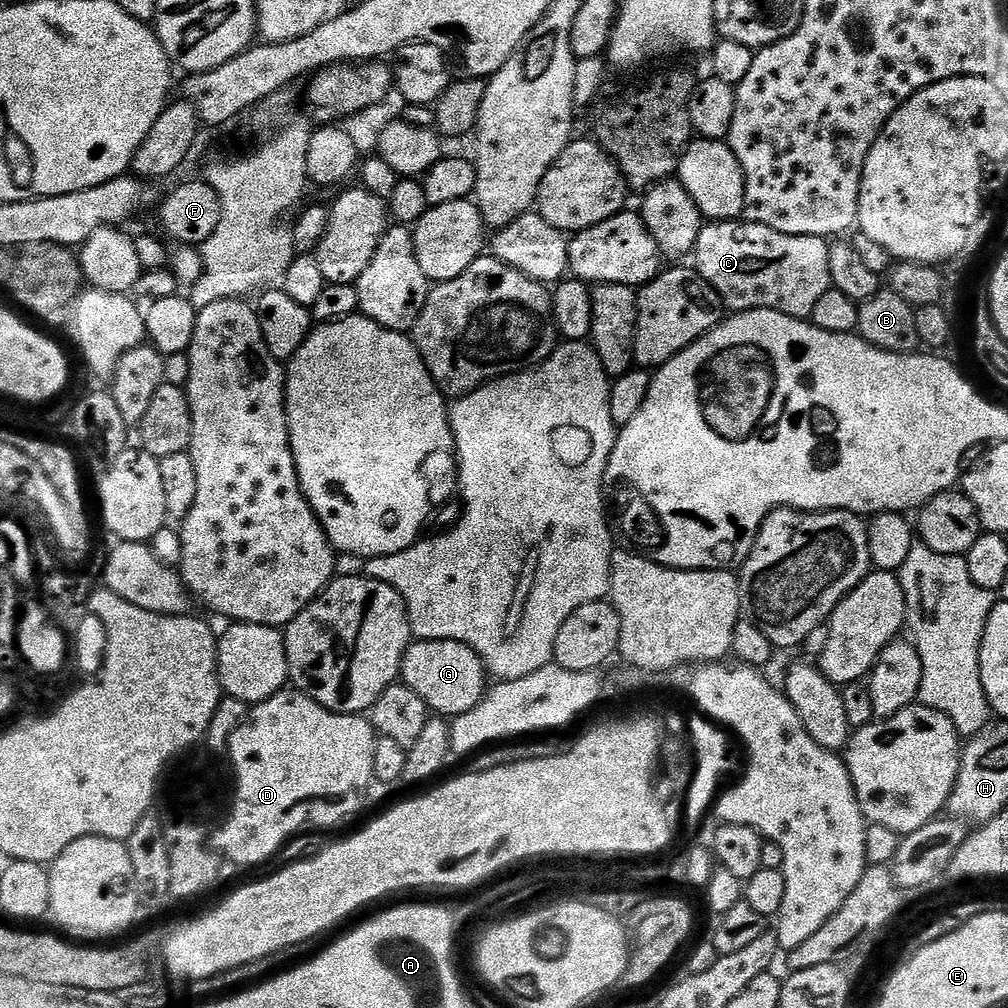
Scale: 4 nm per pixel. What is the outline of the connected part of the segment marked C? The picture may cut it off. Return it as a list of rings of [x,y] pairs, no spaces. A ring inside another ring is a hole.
[[[717,220],[705,223],[698,234],[694,253],[695,271],[720,295],[729,313],[773,308],[787,316],[811,317],[818,298],[832,287],[830,278],[830,244],[822,236],[791,236],[778,234],[768,226],[750,224],[747,220]]]

